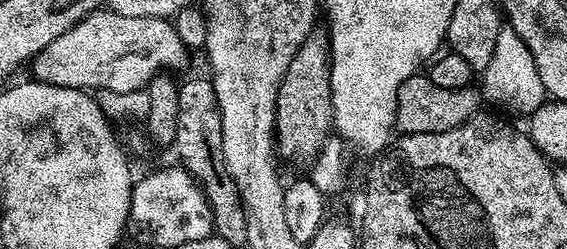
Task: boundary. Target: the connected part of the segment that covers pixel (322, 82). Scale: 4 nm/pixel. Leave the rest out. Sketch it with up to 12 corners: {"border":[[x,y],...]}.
{"border":[[324,25],[299,44],[275,104],[275,149],[312,163],[334,129]]}

